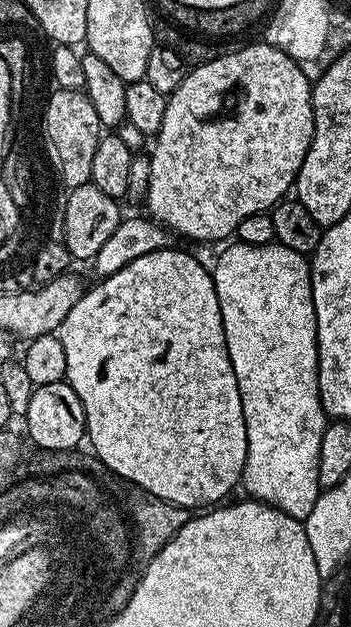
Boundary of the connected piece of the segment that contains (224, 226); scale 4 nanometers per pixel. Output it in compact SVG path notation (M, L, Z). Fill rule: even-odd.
M258 43L258 45L245 45L234 53L225 53L222 57L213 57L202 65L197 65L186 72L185 77L175 87L175 91L168 94L167 111L163 111L163 127L155 134L157 146L149 157L151 179L147 183L147 195L144 204L149 205L148 216L154 221L160 221L166 229L174 234L182 233L193 241L221 241L224 237L232 238L237 232L237 225L247 219L247 215L255 215L272 210L278 201L286 196L285 193L294 188L299 167L303 167L303 159L311 147L313 138L313 86L311 77L304 73L298 62L292 61L286 53L275 47Z

